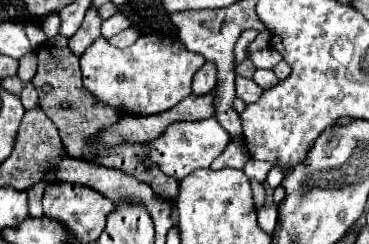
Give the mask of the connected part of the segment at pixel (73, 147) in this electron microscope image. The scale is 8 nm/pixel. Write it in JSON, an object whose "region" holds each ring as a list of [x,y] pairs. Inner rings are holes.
{"region":[[[42,43],[36,49],[36,57],[38,57],[38,71],[32,79],[32,85],[38,91],[40,109],[52,119],[52,123],[60,131],[60,139],[70,157],[92,159],[88,151],[88,143],[96,143],[104,127],[112,127],[112,123],[118,123],[122,119],[120,113],[114,107],[100,103],[100,99],[96,99],[88,89],[84,89],[80,67],[78,67],[78,57],[68,47],[60,49],[60,47]],[[62,103],[68,103],[70,107],[62,109]]]}

